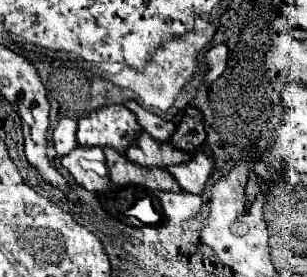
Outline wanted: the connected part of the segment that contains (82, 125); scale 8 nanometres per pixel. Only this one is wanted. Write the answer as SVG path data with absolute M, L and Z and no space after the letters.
M113 104L77 120L77 142L79 146L113 146L123 152L139 130L135 114L125 106Z

